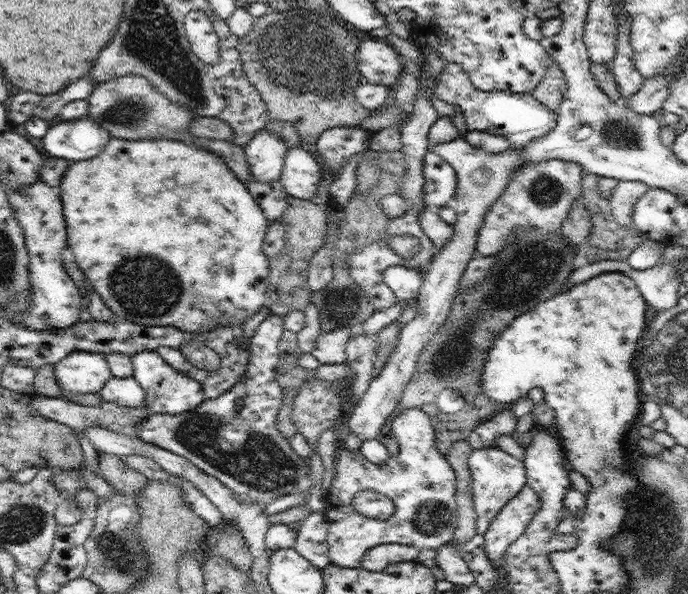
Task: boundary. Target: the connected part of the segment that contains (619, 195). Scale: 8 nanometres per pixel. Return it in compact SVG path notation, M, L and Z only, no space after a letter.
M620 180L615 186L612 197L609 199L609 202L611 204L611 212L613 213L615 220L617 222L620 222L620 224L622 224L625 228L633 228L633 230L637 230L633 226L633 221L632 221L634 204L636 204L636 202L647 192L649 187L650 186L646 185L644 182L630 182L626 180Z

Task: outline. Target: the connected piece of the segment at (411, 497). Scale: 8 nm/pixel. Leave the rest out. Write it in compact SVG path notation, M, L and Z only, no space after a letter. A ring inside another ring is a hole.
M406 408L395 413L392 434L398 441L398 455L388 457L385 464L371 464L360 450L350 451L341 442L338 465L329 492L325 495L325 517L328 521L328 554L332 565L356 568L364 553L384 543L412 545L418 550L438 550L450 543L457 525L456 480L446 455L436 446L436 432L429 416L420 409ZM374 490L394 502L394 513L388 519L362 515L354 509L354 493Z

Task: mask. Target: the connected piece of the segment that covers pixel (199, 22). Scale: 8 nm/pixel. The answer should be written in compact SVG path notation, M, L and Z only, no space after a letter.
M190 9L184 19L184 30L192 51L206 65L214 65L220 59L220 42L213 22L204 12Z

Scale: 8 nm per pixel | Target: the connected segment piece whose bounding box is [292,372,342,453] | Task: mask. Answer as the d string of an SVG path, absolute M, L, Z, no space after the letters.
M314 372L314 380L300 386L293 402L292 420L298 433L310 442L312 453L317 450L317 440L326 429L334 428L336 418L342 412L338 381L319 378Z

